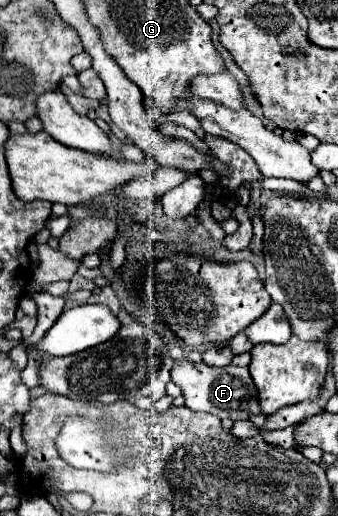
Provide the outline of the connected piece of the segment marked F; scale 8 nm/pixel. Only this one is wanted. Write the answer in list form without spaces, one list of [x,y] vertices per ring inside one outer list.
[[[176,363],[172,367],[172,381],[180,385],[182,395],[186,399],[186,407],[192,411],[206,411],[212,415],[218,415],[220,419],[232,419],[232,421],[248,421],[252,415],[260,415],[260,401],[258,401],[258,389],[252,381],[252,375],[248,373],[248,367],[208,367],[206,363]]]

